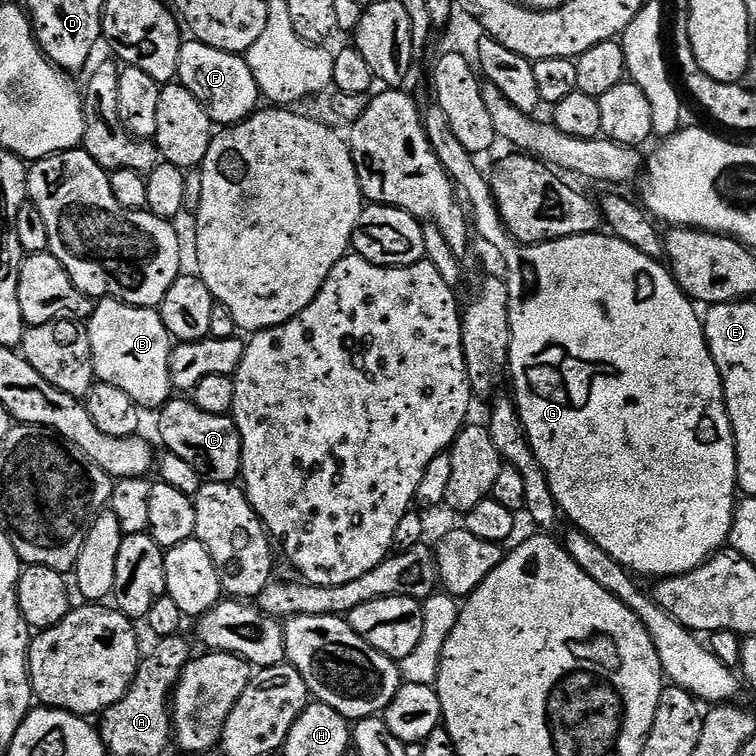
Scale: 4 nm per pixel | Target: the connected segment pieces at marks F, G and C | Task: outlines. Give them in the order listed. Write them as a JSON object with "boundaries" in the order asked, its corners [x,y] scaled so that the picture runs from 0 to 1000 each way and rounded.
{"boundaries":[[[[257,52],[242,54],[237,63],[234,104],[251,119],[284,165],[306,168],[329,156],[340,144],[345,122],[324,75],[288,66]]],[[[750,312],[742,317],[721,317],[718,323],[701,323],[700,327],[704,333],[685,341],[677,354],[677,386],[672,390],[675,463],[671,491],[675,497],[677,492],[676,517],[688,544],[693,573],[728,638],[735,671],[747,684],[757,687],[753,689],[761,697],[786,712],[807,738],[837,759],[877,765],[921,751],[962,721],[968,676],[976,660],[974,581],[958,536],[955,503],[931,446],[931,425],[927,414],[921,414],[922,403],[896,378],[888,358],[874,345],[839,331],[839,325],[823,320],[816,312]]],[[[233,526],[210,541],[212,582],[221,597],[251,611],[266,636],[278,640],[306,640],[317,630],[320,585],[317,570],[306,549],[272,548],[243,526]]]]}

